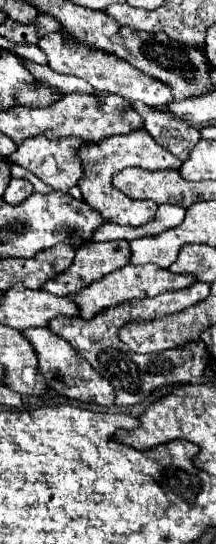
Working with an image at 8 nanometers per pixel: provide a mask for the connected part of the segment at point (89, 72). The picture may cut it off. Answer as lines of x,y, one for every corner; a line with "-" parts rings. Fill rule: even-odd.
50,33
48,37
42,37
38,47
48,55
48,65
56,71
56,73
64,73
64,75
74,75
80,77
84,81
88,81
94,91
106,91
106,93
114,93
120,95
124,99
130,101
142,101
148,107
162,107
174,101
172,97
172,89
168,89
168,85
164,85
162,81
156,81
154,77
148,77
146,73
140,73
140,69
128,65
128,61
104,53
104,51
96,51
90,49
88,45
82,45
78,41
74,41
70,35
66,35
66,39
60,33

